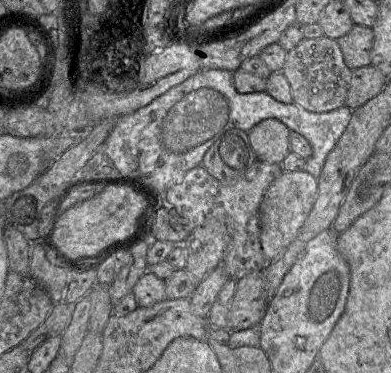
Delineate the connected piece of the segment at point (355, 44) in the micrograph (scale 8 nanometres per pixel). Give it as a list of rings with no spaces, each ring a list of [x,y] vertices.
[[[354,24],[346,35],[336,41],[348,68],[355,70],[371,65],[371,51],[374,43],[372,28]]]

